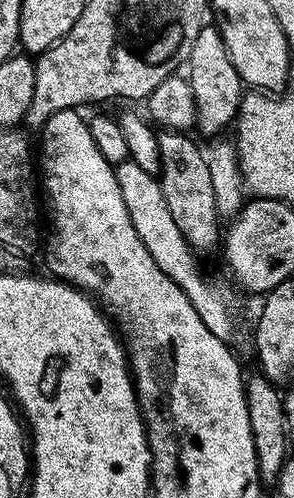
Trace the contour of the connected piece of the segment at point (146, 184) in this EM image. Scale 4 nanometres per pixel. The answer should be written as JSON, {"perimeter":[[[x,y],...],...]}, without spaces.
{"perimeter":[[[129,159],[115,165],[115,170],[118,190],[122,190],[122,202],[126,202],[130,222],[134,222],[138,238],[142,238],[142,246],[150,250],[162,274],[169,276],[184,291],[186,298],[190,298],[194,310],[198,310],[198,318],[206,322],[206,330],[218,338],[231,341],[236,332],[236,308],[232,305],[232,296],[226,289],[220,288],[216,292],[216,300],[208,300],[212,296],[212,288],[207,278],[200,273],[197,253],[192,251],[182,234],[178,234],[178,226],[174,226],[174,218],[170,218],[170,210],[166,210],[166,198],[160,189],[159,179]]]}

